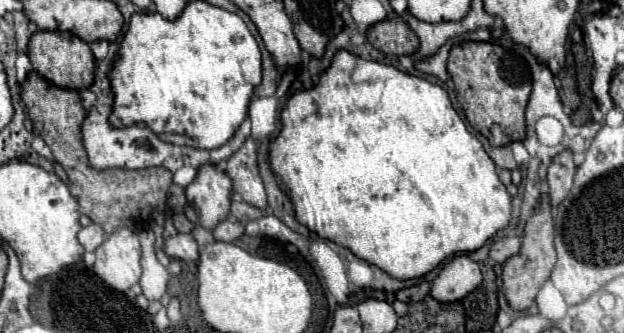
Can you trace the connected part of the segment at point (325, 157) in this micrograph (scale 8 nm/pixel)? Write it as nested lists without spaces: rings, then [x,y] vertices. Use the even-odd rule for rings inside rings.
[[[342,50],[334,56],[332,66],[320,76],[320,82],[312,90],[296,92],[288,100],[288,106],[282,112],[280,136],[270,144],[270,164],[272,164],[272,170],[276,172],[276,176],[280,176],[288,184],[290,200],[294,204],[296,218],[300,224],[308,226],[308,230],[316,232],[320,238],[332,240],[332,242],[352,250],[354,256],[358,256],[360,260],[366,260],[368,264],[378,266],[380,270],[384,270],[386,274],[390,274],[392,278],[398,278],[398,280],[422,278],[424,274],[434,270],[446,258],[482,248],[486,244],[486,240],[490,240],[498,230],[506,228],[512,218],[510,194],[506,192],[506,186],[500,182],[500,178],[496,174],[496,164],[486,154],[486,150],[478,142],[478,138],[468,132],[466,124],[456,114],[456,110],[450,104],[448,92],[442,86],[426,82],[424,78],[400,72],[388,64],[364,60],[346,50]]]

